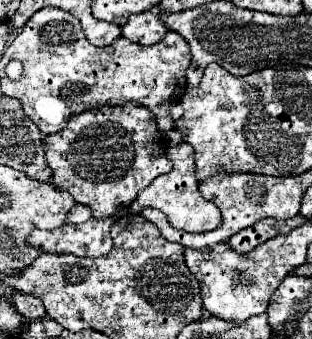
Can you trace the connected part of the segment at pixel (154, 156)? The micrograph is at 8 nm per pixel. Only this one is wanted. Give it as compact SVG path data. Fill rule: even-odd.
M127 102L123 106L99 106L95 110L73 114L71 122L67 122L67 128L63 128L59 134L45 136L43 144L47 164L53 170L51 182L61 190L67 190L77 204L89 206L95 218L107 218L123 208L129 208L145 186L149 186L159 174L171 170L171 162L165 156L165 138L159 134L153 114L147 112L145 106L139 106L139 102Z

